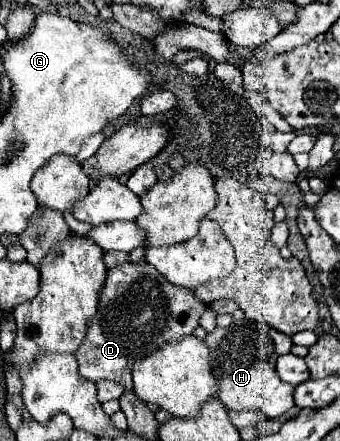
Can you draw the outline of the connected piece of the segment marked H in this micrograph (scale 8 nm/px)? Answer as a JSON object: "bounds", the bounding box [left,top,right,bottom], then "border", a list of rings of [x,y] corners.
{"bounds":[204,321,294,417],"border":[[[234,321],[228,329],[214,329],[204,343],[210,349],[210,367],[218,381],[218,399],[230,411],[262,411],[266,417],[280,417],[292,405],[294,389],[276,375],[276,359],[290,353],[292,339],[264,323]]]}

